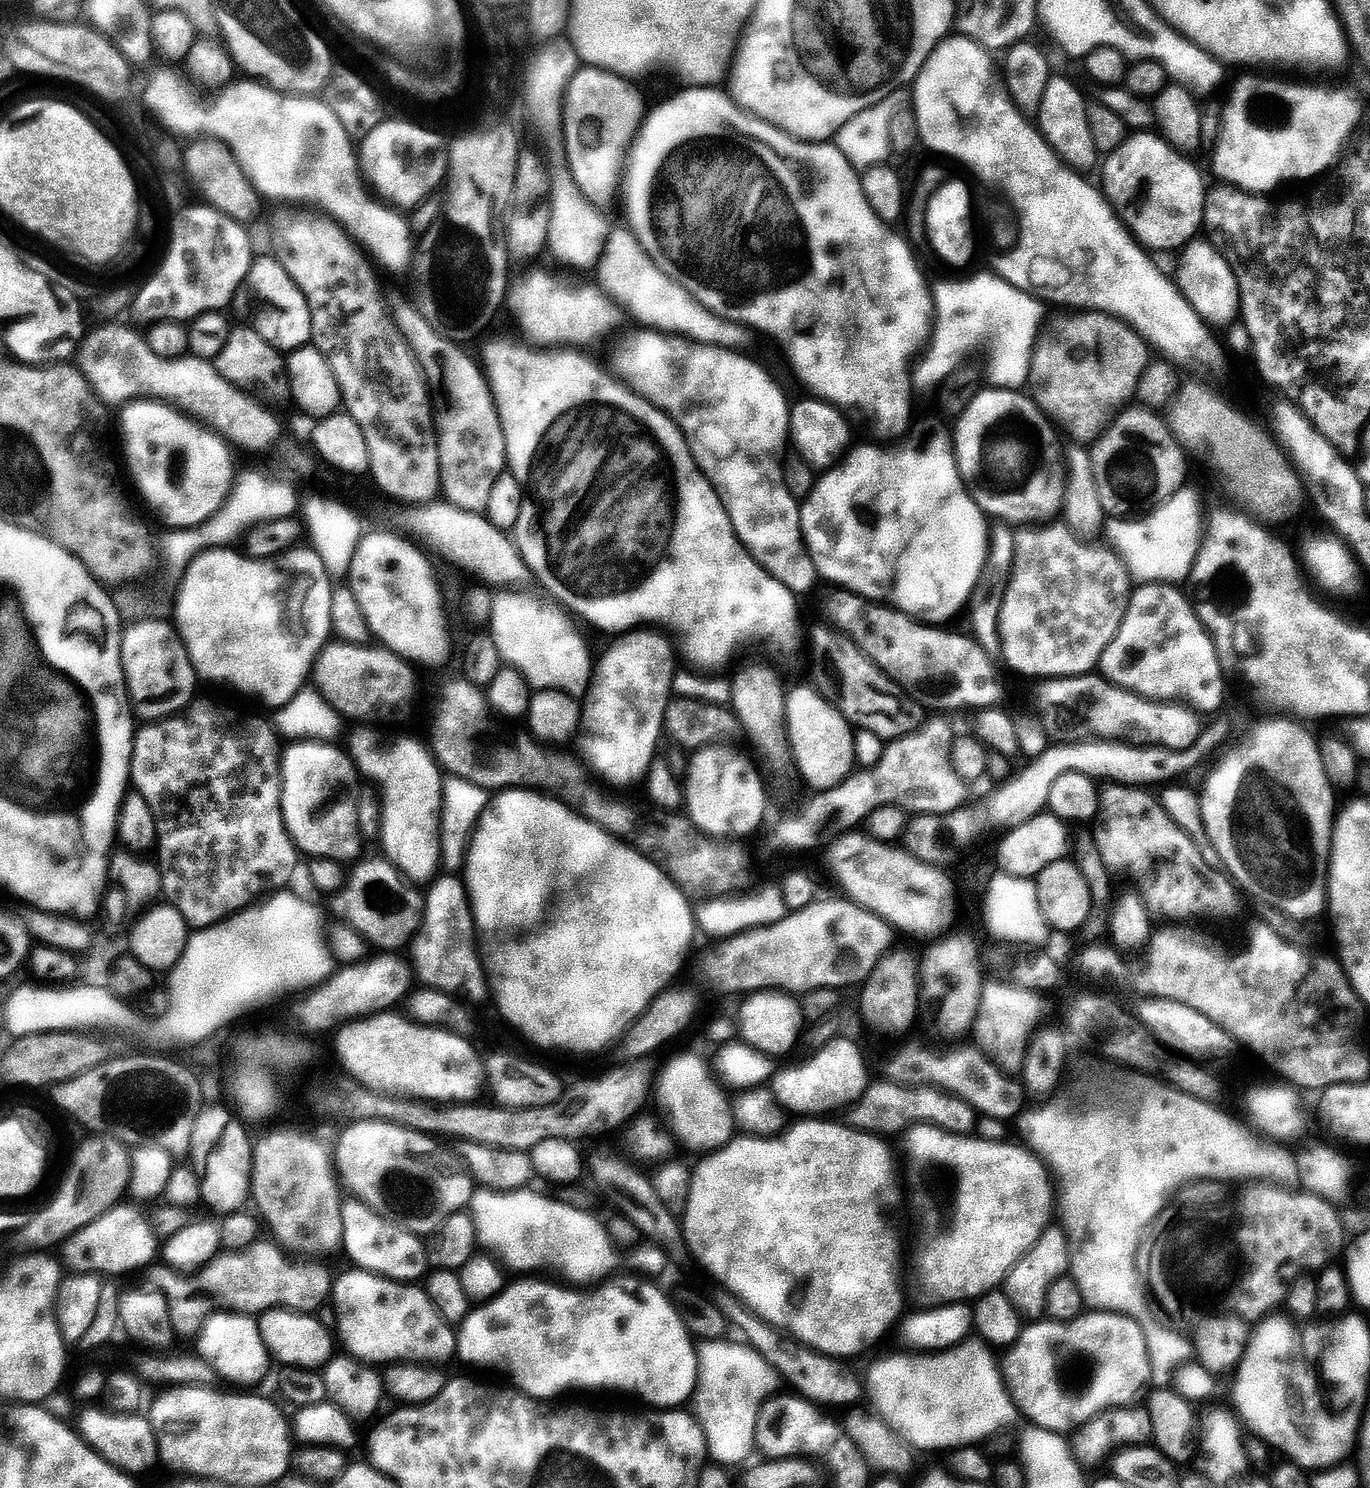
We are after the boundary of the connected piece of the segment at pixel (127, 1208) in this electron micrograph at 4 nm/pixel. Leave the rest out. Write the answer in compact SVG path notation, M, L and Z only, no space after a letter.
M124 1202L106 1214L97 1215L94 1222L86 1223L82 1230L78 1230L70 1239L64 1241L63 1267L73 1273L90 1272L101 1278L124 1276L138 1268L147 1269L157 1259L162 1244L149 1213L144 1213L140 1208L143 1207Z

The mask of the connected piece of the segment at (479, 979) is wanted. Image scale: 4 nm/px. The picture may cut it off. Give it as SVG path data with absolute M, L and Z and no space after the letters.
M440 874L427 885L424 925L417 932L410 951L410 967L415 979L419 983L421 980L425 989L445 992L464 1002L489 999L488 973L484 970L482 952L478 947L472 899L468 897L467 883L459 875Z

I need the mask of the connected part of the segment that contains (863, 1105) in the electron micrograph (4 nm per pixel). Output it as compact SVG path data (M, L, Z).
M869 1083L868 1089L858 1098L851 1108L847 1109L846 1120L851 1127L860 1132L870 1132L874 1136L889 1138L895 1132L907 1133L908 1129L922 1124L934 1124L955 1136L967 1136L976 1129L977 1113L969 1104L964 1104L955 1096L927 1086L905 1086L903 1084Z

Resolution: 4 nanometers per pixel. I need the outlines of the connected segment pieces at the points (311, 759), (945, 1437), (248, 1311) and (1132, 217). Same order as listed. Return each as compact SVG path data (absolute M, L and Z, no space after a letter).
M306 740L289 743L283 749L280 758L282 814L290 838L303 855L305 852L308 858L349 862L361 855L362 833L356 813L358 792L352 789L358 773L351 759L336 746L332 742Z
M972 1338L957 1344L946 1352L912 1354L916 1356L888 1356L880 1360L868 1372L866 1396L872 1399L875 1415L884 1420L913 1449L924 1452L940 1452L943 1448L955 1450L980 1446L991 1436L1018 1420L1018 1409L1004 1384L1001 1365L992 1355L993 1349L979 1339Z
M261 1238L240 1252L225 1251L213 1258L208 1265L195 1274L183 1276L165 1264L154 1264L147 1269L147 1283L167 1298L170 1306L171 1324L179 1335L181 1332L182 1335L189 1336L189 1338L195 1337L201 1326L208 1321L209 1316L215 1316L220 1312L256 1318L264 1312L269 1312L271 1308L289 1308L291 1312L312 1314L320 1310L316 1308L329 1303L334 1283L333 1273L328 1273L320 1265L323 1263L309 1262L304 1258L293 1258L279 1244L267 1239Z
M1144 130L1129 135L1118 150L1103 157L1102 191L1137 244L1153 253L1172 252L1175 248L1176 252L1201 235L1206 195L1204 176L1192 161L1195 159L1173 148L1163 135L1150 135Z

